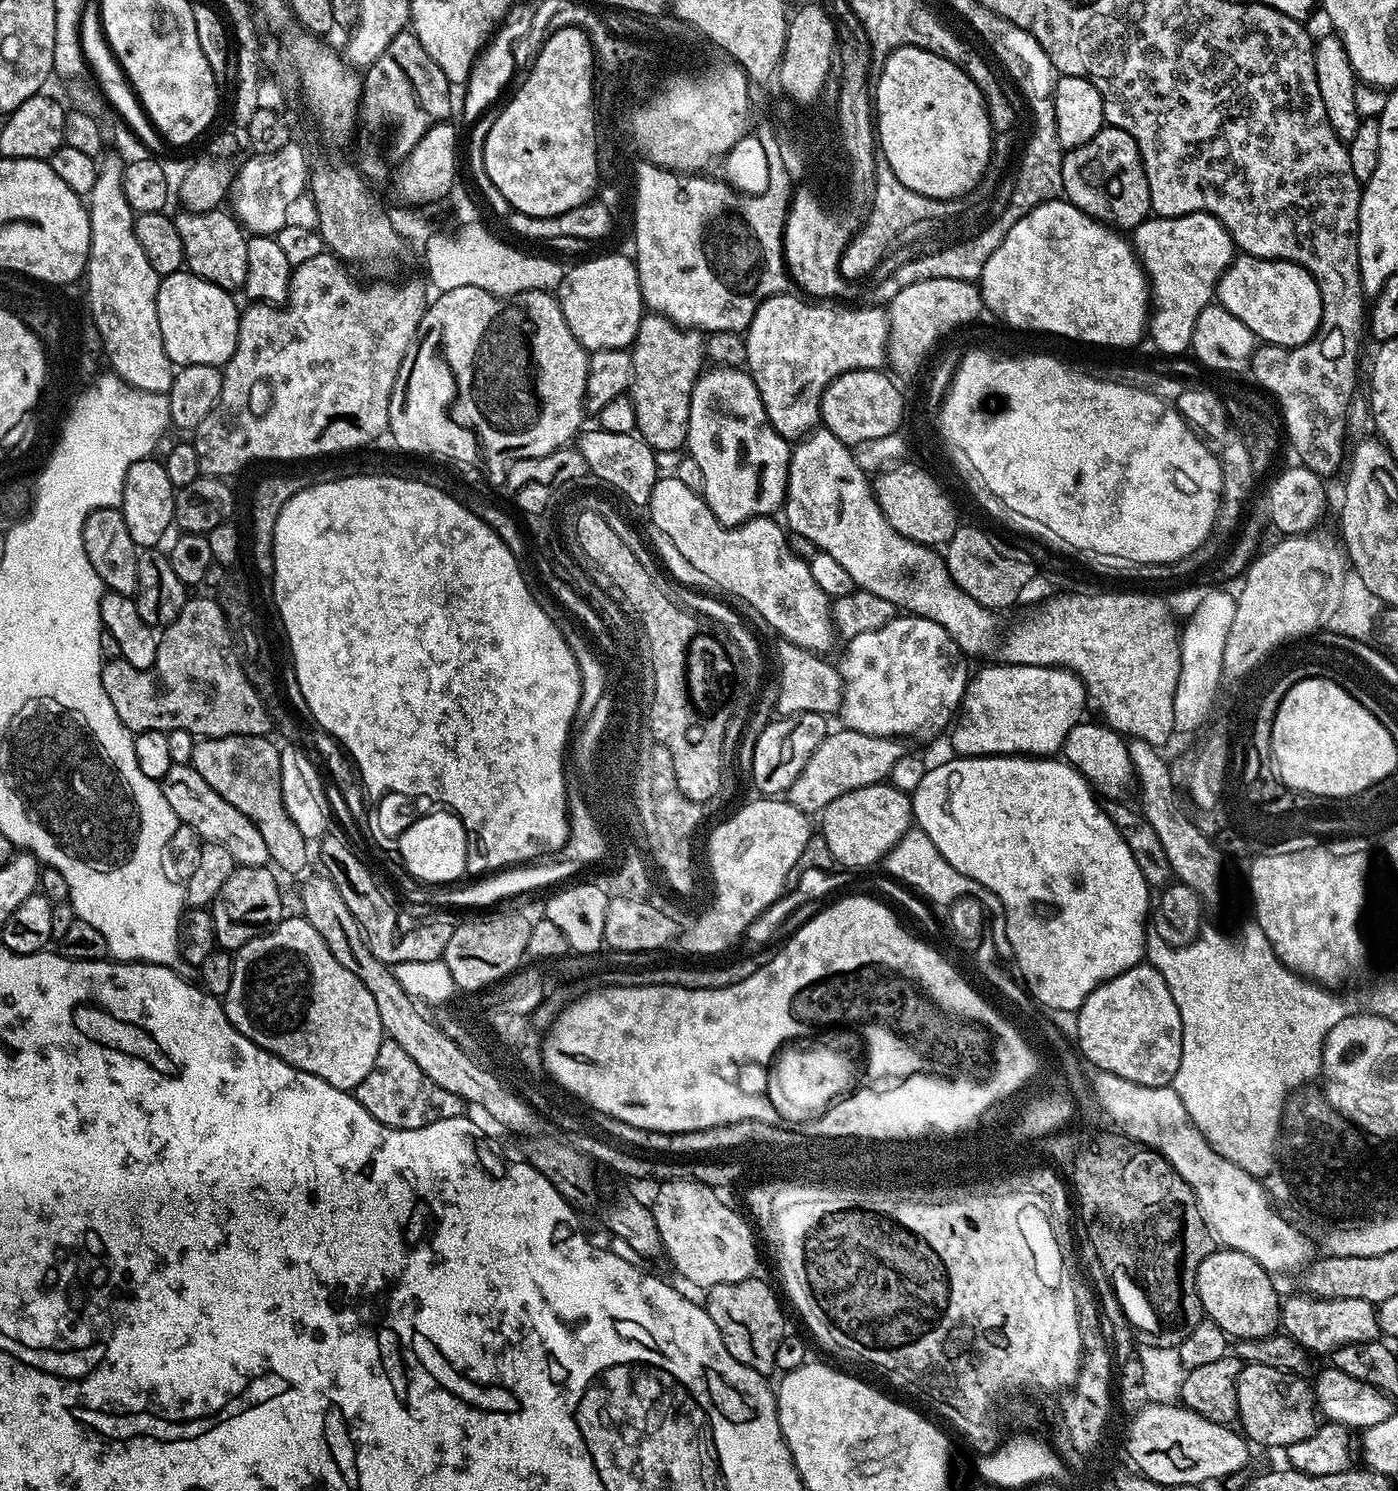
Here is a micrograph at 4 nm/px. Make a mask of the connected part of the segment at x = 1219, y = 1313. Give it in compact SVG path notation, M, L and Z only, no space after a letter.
M1213 1251L1199 1264L1196 1271L1196 1289L1207 1319L1212 1320L1231 1339L1241 1341L1269 1337L1279 1327L1282 1318L1280 1297L1278 1298L1271 1280L1268 1272L1240 1251Z

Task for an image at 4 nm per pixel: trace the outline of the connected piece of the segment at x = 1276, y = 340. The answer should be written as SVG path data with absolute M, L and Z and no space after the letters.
M1233 262L1225 268L1216 282L1215 299L1234 318L1238 318L1256 336L1257 341L1277 344L1280 350L1296 348L1314 335L1320 326L1320 287L1307 270L1299 264L1280 262L1277 268L1267 268L1264 262Z

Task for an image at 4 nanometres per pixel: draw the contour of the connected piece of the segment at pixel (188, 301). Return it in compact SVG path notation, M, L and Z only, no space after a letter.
M181 270L179 272L171 272L168 276L161 279L158 286L158 298L156 299L156 305L158 306L158 326L162 330L162 342L164 343L164 352L171 358L173 365L183 366L187 364L213 364L217 366L223 366L228 363L228 360L234 354L236 349L236 335L238 334L238 326L240 325L240 312L236 304L232 301L234 298L231 291L224 291L216 285L212 285L210 281L206 281L201 277L195 275L195 273L189 270Z

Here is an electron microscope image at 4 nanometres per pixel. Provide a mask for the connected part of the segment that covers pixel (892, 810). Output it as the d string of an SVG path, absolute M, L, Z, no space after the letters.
M881 782L858 790L850 790L824 807L824 811L819 817L821 820L818 832L824 836L826 846L829 847L832 859L837 865L841 864L844 868L868 868L871 864L876 863L879 865L888 852L909 831L910 825L913 823L909 797L905 793L903 796L898 789L891 788L890 785L891 783Z

